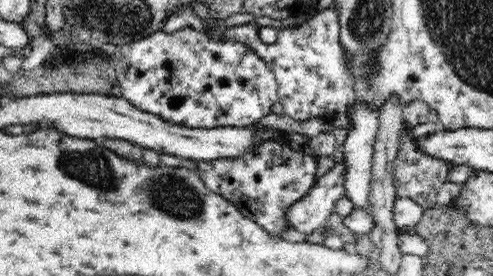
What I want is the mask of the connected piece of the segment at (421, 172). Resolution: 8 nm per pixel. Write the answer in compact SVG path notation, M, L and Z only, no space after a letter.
M403 134L400 137L400 146L393 162L395 177L393 185L398 199L410 199L418 202L428 210L437 206L437 196L440 188L446 184L449 168L446 161L422 149L420 141L414 135Z

